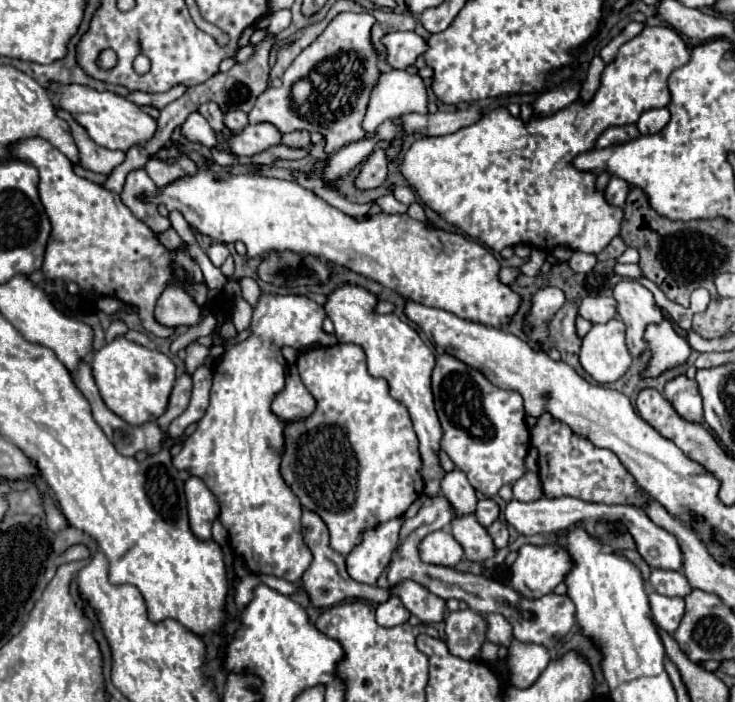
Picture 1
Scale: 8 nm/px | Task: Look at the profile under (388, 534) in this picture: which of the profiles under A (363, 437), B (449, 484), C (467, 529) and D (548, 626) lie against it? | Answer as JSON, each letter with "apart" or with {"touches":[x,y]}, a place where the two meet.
{"A":{"touches":[370,530]},"B":"apart","C":"apart","D":{"touches":[392,552]}}

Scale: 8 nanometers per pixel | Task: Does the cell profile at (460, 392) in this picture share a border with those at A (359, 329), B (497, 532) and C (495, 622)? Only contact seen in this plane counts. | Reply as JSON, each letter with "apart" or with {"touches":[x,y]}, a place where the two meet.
{"A":{"touches":[434,405]},"B":"apart","C":"apart"}

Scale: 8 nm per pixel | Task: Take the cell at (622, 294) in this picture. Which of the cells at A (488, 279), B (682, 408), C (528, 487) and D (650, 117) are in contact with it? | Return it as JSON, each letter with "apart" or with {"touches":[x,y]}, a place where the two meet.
{"A":"apart","B":"apart","C":"apart","D":"apart"}

